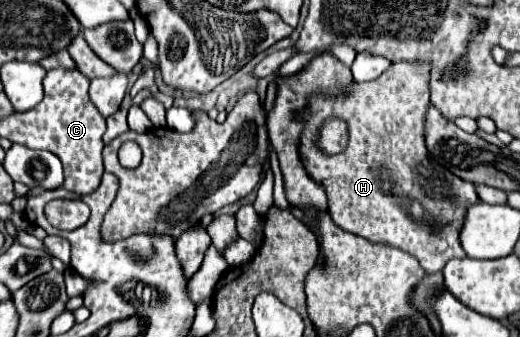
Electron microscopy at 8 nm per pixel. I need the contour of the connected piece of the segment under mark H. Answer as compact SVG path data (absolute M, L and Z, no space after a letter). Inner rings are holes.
M406 61L394 63L378 79L368 83L354 83L346 97L312 97L308 109L300 115L306 121L300 137L300 155L306 171L324 185L328 195L328 211L336 225L364 239L398 247L414 255L426 273L438 273L446 261L466 257L460 245L462 221L466 217L466 209L476 205L480 199L476 197L476 187L472 183L430 161L424 147L424 113L428 103L428 65ZM332 117L342 119L348 125L348 145L342 153L336 155L328 155L318 147L320 129L324 127L324 121Z

